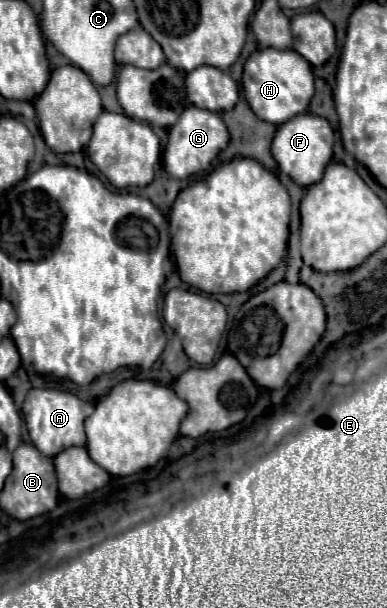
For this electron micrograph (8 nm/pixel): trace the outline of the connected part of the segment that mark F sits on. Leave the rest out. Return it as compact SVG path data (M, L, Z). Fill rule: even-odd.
M304 112L298 114L296 118L290 118L278 128L272 142L272 156L284 174L288 174L296 184L306 188L320 182L326 164L332 160L332 144L334 144L334 132L328 120Z

